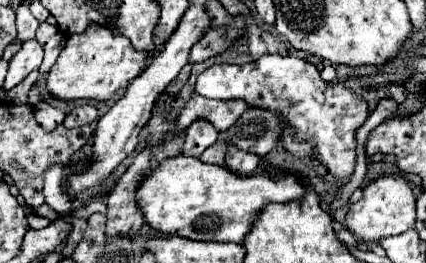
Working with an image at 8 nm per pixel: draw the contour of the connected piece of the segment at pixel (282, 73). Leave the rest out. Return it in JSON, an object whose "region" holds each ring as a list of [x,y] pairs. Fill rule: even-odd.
{"region":[[[262,55],[258,63],[246,63],[242,67],[214,63],[196,81],[196,91],[212,99],[244,99],[254,107],[272,107],[286,117],[286,123],[294,133],[284,133],[284,147],[296,157],[314,155],[326,169],[346,179],[354,173],[356,165],[356,129],[366,121],[368,105],[342,85],[330,85],[320,79],[316,65],[300,57]]]}

